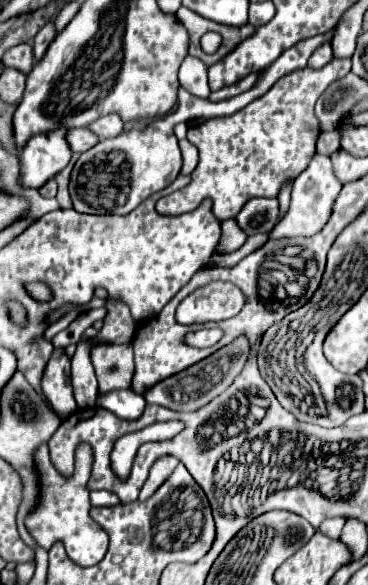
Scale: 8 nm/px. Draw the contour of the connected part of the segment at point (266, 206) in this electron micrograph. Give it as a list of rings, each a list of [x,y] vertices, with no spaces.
[[[251,198],[249,204],[245,204],[235,216],[235,220],[241,224],[241,230],[247,232],[247,236],[253,236],[257,232],[269,232],[277,222],[277,214],[277,198]]]

